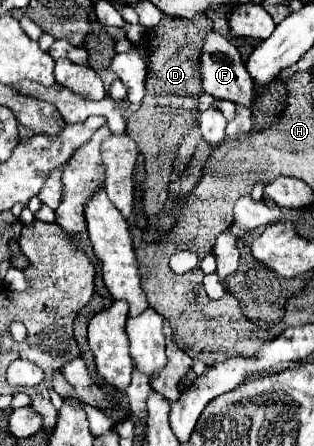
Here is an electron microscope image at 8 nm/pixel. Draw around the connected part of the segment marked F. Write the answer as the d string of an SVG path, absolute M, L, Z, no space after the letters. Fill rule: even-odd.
M209 30L205 40L203 40L199 74L203 78L203 92L207 92L215 98L221 98L221 100L231 100L231 102L251 106L251 102L255 98L255 84L251 82L251 76L247 74L245 62L241 60L241 54L235 48L235 44L229 42L225 36L221 36L215 30Z

